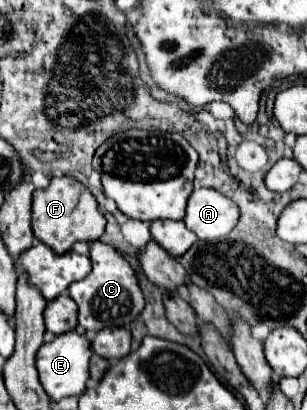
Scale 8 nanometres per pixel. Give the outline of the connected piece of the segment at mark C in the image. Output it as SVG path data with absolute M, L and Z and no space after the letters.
M101 240L89 242L89 258L93 264L91 274L69 286L69 296L79 306L79 324L89 332L99 332L105 326L129 326L145 306L133 268L119 250Z

